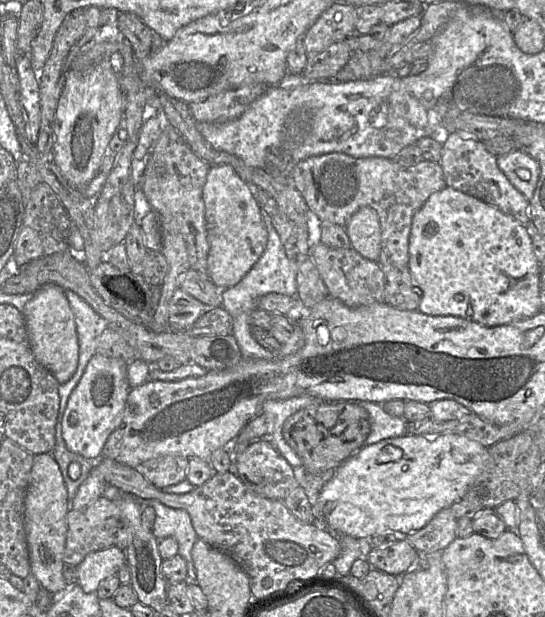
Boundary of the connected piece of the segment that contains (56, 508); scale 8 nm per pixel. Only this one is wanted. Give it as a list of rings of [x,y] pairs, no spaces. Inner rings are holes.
[[[51,453],[34,455],[24,507],[24,528],[31,574],[38,580],[42,590],[58,597],[69,587],[65,583],[62,571],[68,532],[67,514],[71,508],[62,472]]]

